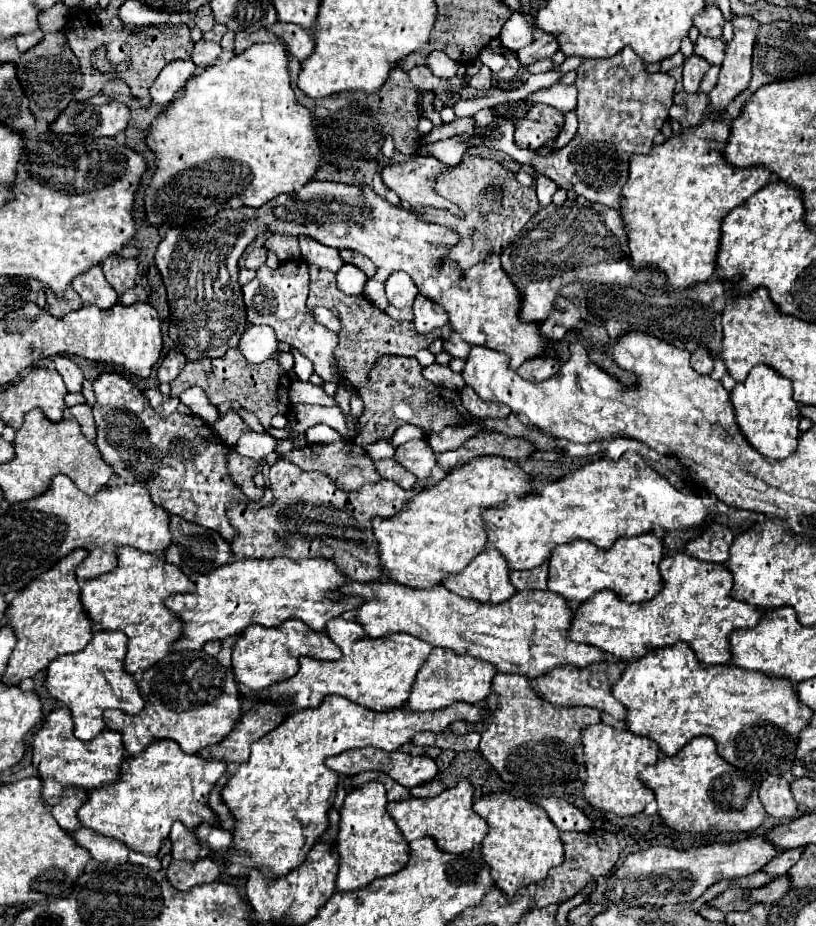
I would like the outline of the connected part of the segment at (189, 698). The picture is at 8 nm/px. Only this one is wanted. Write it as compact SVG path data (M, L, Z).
M203 650L171 652L167 658L143 672L139 690L145 698L145 708L141 714L131 718L131 726L127 726L127 716L113 722L111 710L103 714L105 724L123 734L123 744L129 756L141 754L151 742L161 738L171 738L179 742L185 752L197 754L201 748L223 740L241 716L239 688L233 670L219 664L217 658Z

